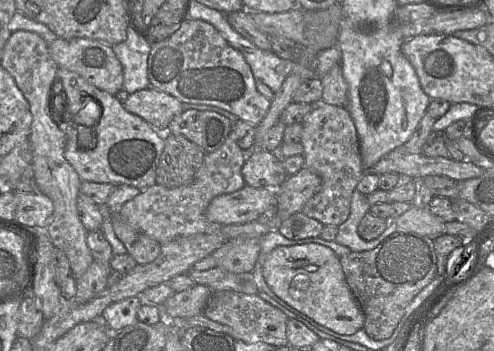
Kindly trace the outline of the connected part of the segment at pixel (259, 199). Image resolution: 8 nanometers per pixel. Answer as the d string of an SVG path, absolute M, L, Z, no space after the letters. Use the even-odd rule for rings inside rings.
M244 186L242 189L213 198L207 206L206 218L227 226L257 220L269 207L277 206L276 191Z

